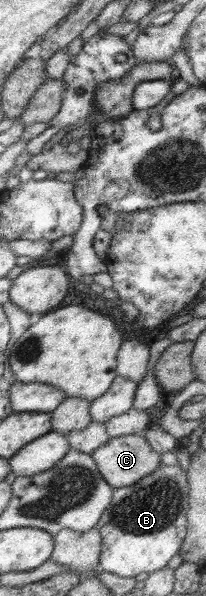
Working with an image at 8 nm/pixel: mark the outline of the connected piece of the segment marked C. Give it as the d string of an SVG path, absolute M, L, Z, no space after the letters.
M143 434L108 437L108 441L96 448L90 455L103 480L114 490L135 484L137 480L151 474L160 465L160 454L149 446Z

